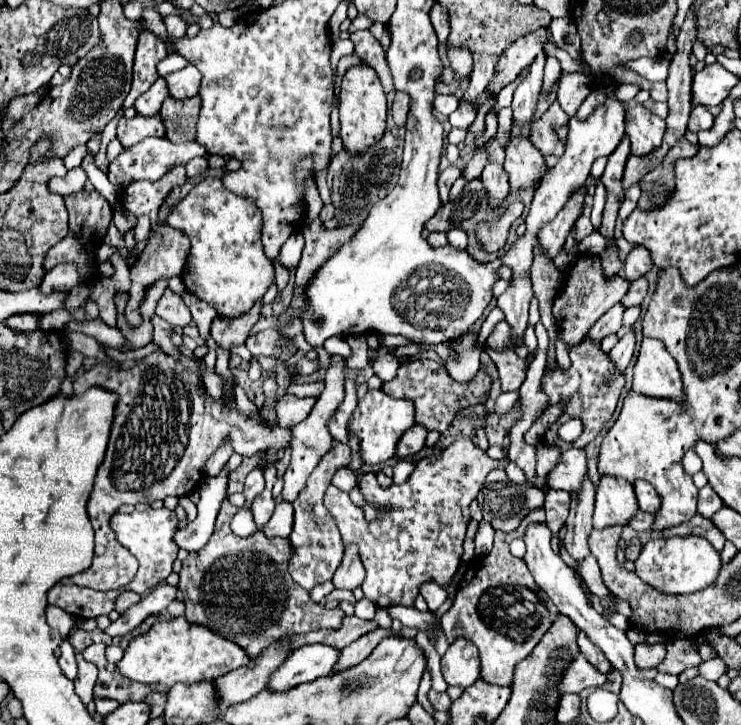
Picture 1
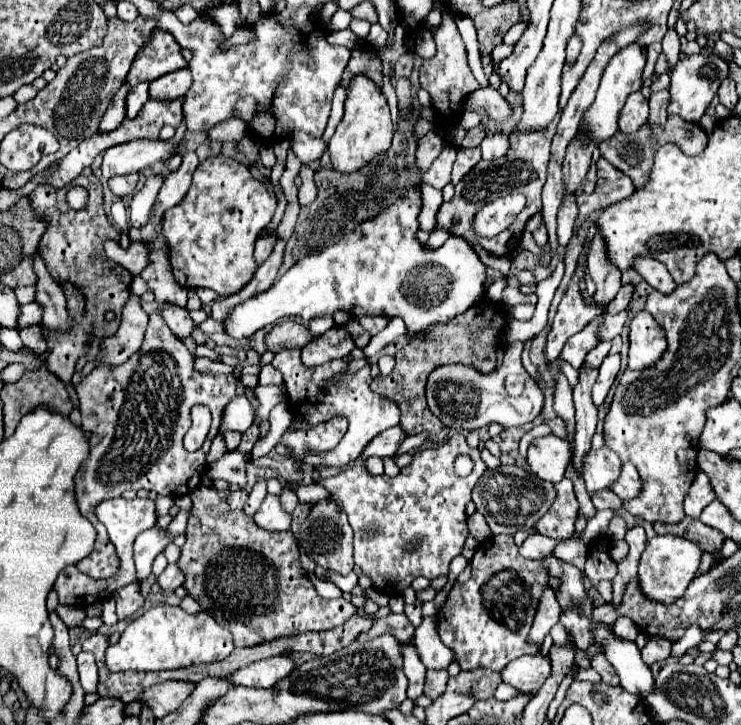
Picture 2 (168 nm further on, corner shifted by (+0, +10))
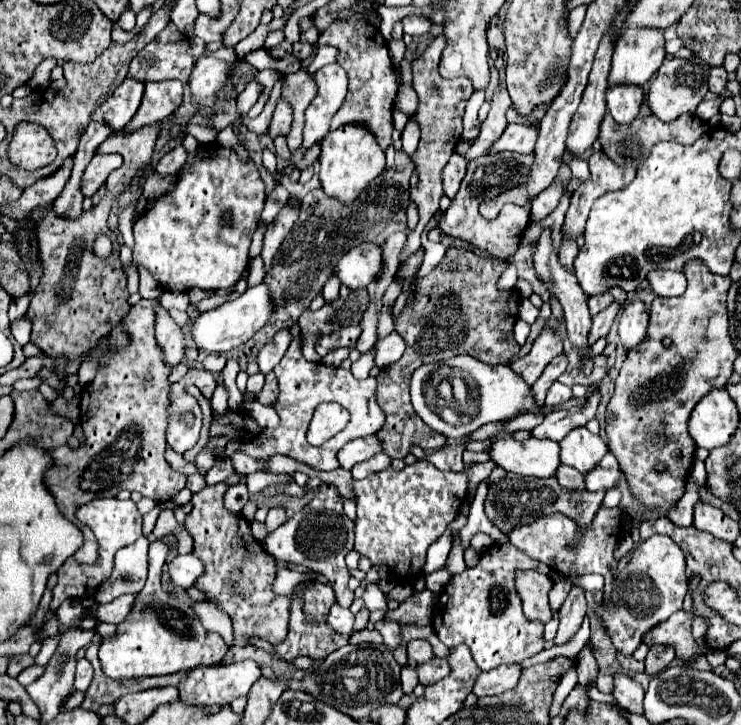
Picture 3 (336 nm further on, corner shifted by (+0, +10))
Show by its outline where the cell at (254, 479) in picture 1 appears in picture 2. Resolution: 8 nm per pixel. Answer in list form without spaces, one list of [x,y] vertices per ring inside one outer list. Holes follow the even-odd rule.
[[[199,484],[195,492],[191,492],[193,500],[193,516],[187,524],[187,542],[181,548],[181,558],[177,562],[183,568],[185,582],[183,588],[187,594],[199,602],[199,606],[215,616],[219,624],[231,630],[235,646],[257,646],[265,640],[273,640],[279,636],[293,636],[299,632],[307,632],[303,628],[319,628],[329,630],[345,620],[349,620],[357,608],[345,598],[325,600],[317,594],[313,582],[307,578],[307,572],[299,560],[297,538],[291,530],[287,532],[267,532],[255,524],[251,516],[243,512],[243,504],[247,500],[245,490],[237,492],[221,492],[213,486]]]

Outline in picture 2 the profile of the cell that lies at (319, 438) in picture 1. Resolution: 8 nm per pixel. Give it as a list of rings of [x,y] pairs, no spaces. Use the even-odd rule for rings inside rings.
[[[289,486],[283,488],[283,492],[281,492],[281,504],[283,504],[283,508],[287,512],[293,512],[295,510],[295,506],[299,504],[299,498],[297,498],[297,494],[295,494],[293,488],[289,488]]]

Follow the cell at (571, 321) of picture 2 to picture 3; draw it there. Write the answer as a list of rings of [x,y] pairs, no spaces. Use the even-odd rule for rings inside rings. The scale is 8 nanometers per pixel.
[[[543,330],[535,340],[531,352],[525,358],[511,362],[511,370],[521,374],[523,380],[531,386],[541,376],[545,366],[561,352],[563,352],[563,342],[559,340],[559,334],[555,334],[553,330]]]

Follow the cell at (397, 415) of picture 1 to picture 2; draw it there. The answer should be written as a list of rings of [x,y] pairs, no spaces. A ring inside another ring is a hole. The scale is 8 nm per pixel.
[[[297,348],[295,350],[281,350],[275,354],[275,358],[271,362],[273,366],[277,366],[279,372],[283,372],[283,382],[287,384],[291,408],[295,412],[301,412],[305,416],[305,420],[309,420],[311,424],[321,422],[321,420],[329,420],[331,414],[345,416],[349,420],[349,428],[347,428],[347,434],[343,436],[343,440],[333,450],[329,450],[325,454],[307,454],[305,464],[309,464],[309,466],[327,464],[327,466],[335,466],[335,468],[353,464],[357,458],[361,458],[363,448],[379,432],[399,424],[399,406],[393,400],[387,400],[385,396],[379,396],[371,390],[373,378],[371,378],[369,366],[361,368],[357,374],[351,374],[349,378],[333,382],[333,376],[341,374],[345,370],[343,360],[331,360],[327,364],[307,368],[307,366],[303,366],[299,354],[301,354],[301,350],[297,350]],[[291,374],[293,374],[293,378],[291,378]]]

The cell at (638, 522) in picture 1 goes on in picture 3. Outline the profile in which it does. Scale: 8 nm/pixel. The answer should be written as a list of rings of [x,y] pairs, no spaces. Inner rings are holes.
[[[559,464],[559,468],[555,470],[555,476],[557,476],[559,484],[563,488],[567,488],[567,490],[585,490],[583,474],[581,472],[575,472],[575,468],[571,468],[571,466]]]

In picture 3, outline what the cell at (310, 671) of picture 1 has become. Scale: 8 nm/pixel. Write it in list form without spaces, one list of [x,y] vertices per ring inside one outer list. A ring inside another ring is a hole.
[[[243,660],[229,666],[209,666],[209,668],[193,668],[185,680],[179,682],[179,700],[187,706],[209,706],[209,704],[229,704],[237,696],[245,696],[253,682],[261,676],[259,666],[253,660]]]

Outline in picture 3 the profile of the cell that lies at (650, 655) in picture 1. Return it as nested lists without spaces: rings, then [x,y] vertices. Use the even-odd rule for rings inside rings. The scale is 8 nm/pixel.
[[[651,646],[649,654],[645,658],[645,672],[649,676],[659,674],[663,668],[667,668],[675,660],[675,652],[669,646]]]

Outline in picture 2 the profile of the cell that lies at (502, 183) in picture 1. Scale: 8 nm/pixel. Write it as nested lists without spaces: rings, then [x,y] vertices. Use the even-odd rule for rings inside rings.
[[[497,132],[497,134],[485,136],[479,148],[481,148],[481,152],[483,152],[483,160],[503,158],[503,156],[507,154],[509,140],[507,140],[507,136],[505,136],[503,132]]]

